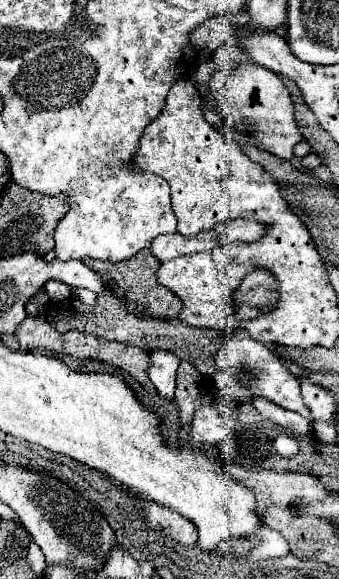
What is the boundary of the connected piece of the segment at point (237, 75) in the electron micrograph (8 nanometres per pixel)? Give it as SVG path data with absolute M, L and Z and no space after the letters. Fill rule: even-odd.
M243 63L237 69L231 69L231 73L217 71L213 75L209 95L219 103L227 127L243 129L245 125L255 125L255 137L259 139L263 149L271 151L281 159L292 159L295 145L299 141L307 141L293 119L295 109L293 109L291 93L287 91L279 75L267 71L261 65Z

